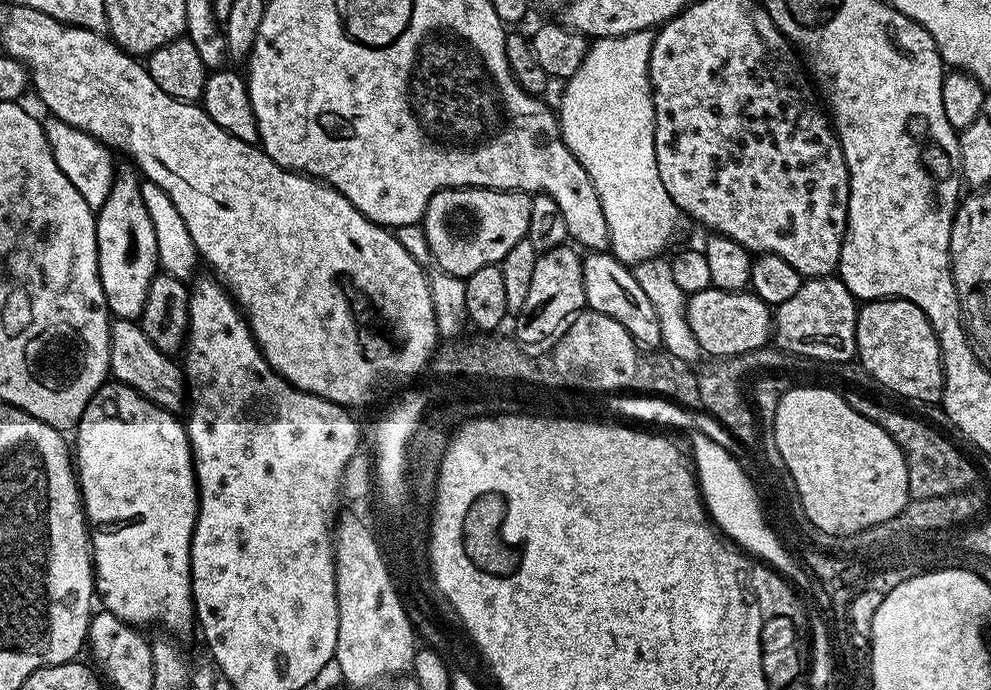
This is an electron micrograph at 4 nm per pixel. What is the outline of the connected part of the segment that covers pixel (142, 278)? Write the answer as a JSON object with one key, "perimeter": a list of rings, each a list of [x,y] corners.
{"perimeter":[[[120,174],[113,180],[106,202],[98,209],[96,237],[98,270],[109,313],[118,320],[139,321],[146,306],[150,282],[158,275],[160,259],[158,238],[154,238],[154,222],[150,222],[150,214],[142,198],[141,181],[133,176]]]}

